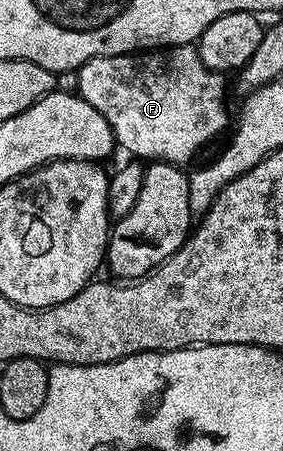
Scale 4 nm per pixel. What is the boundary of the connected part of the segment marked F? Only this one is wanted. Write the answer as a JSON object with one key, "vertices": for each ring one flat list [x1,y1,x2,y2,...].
{"vertices":[[194,46,168,47,155,49,150,53,132,53,130,55,98,55,85,61,78,68,78,95,109,125,115,134,116,144,128,151,128,156,139,161,158,161,187,165,187,162,206,145,215,139,227,127,227,87,223,84,224,76,209,69,201,61]]}

